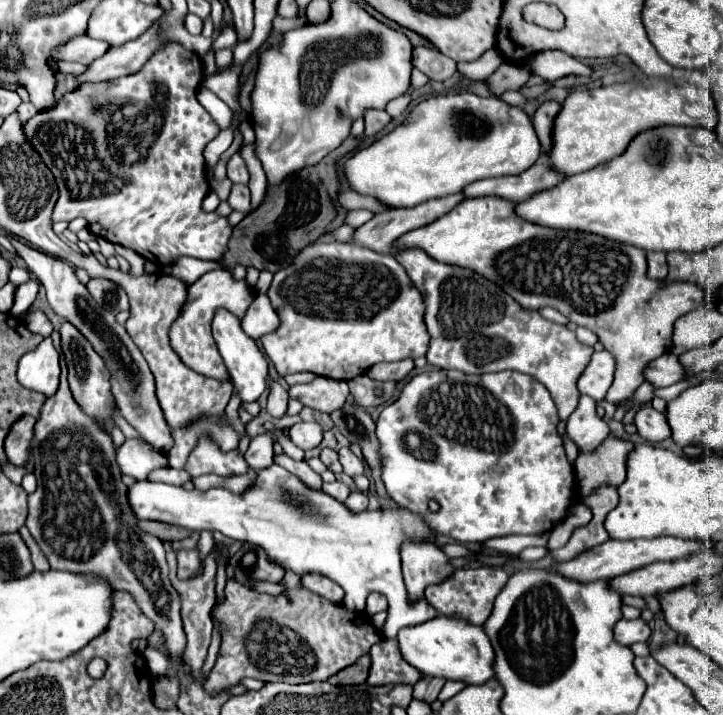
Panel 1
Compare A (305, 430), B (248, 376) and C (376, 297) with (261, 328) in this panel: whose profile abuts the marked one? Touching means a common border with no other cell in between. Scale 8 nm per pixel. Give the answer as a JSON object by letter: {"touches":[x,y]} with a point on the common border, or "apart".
{"A":"apart","B":{"touches":[244,331]},"C":{"touches":[276,313]}}

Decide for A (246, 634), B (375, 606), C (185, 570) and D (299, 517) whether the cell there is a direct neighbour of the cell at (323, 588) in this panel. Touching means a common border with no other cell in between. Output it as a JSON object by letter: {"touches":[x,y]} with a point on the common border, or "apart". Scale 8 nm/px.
{"A":{"touches":[318,594]},"B":"apart","C":"apart","D":{"touches":[330,579]}}

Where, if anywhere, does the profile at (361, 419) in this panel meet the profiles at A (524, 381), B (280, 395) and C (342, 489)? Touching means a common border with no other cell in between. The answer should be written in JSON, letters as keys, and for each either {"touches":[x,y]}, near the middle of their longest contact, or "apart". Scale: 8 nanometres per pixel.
{"A":{"touches":[379,462]},"B":"apart","C":"apart"}

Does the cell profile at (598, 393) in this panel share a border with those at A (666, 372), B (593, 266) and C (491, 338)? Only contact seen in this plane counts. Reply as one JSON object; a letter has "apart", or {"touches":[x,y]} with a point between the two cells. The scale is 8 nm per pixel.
{"A":"apart","B":{"touches":[614,370]},"C":{"touches":[582,374]}}

